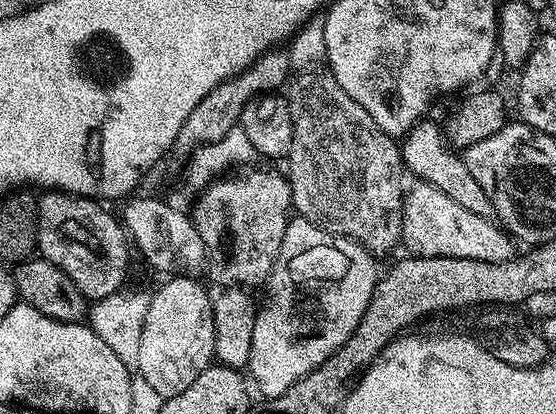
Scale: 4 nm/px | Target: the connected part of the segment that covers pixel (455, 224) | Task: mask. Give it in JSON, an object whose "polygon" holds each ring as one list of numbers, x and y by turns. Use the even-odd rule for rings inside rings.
{"polygon":[[425,180,413,183,415,186,405,191,402,199,402,236,401,245,407,246,411,255,419,258,467,258,468,260,484,260,485,262,506,262,515,257,516,242,513,237,497,221,476,216,456,199,438,186,428,184]]}

